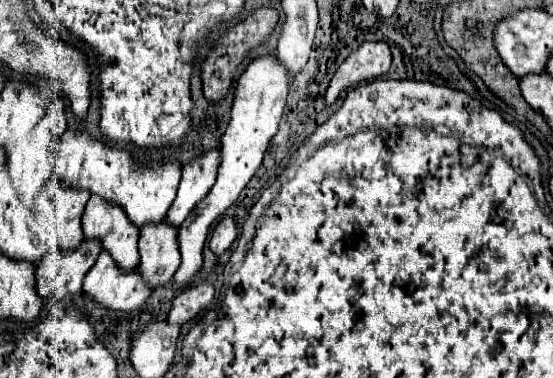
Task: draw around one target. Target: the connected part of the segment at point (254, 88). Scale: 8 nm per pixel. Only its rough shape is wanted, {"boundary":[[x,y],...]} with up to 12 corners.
{"boundary":[[273,53],[237,79],[217,183],[179,227],[179,289],[209,225],[237,201],[277,133],[289,89]]}

